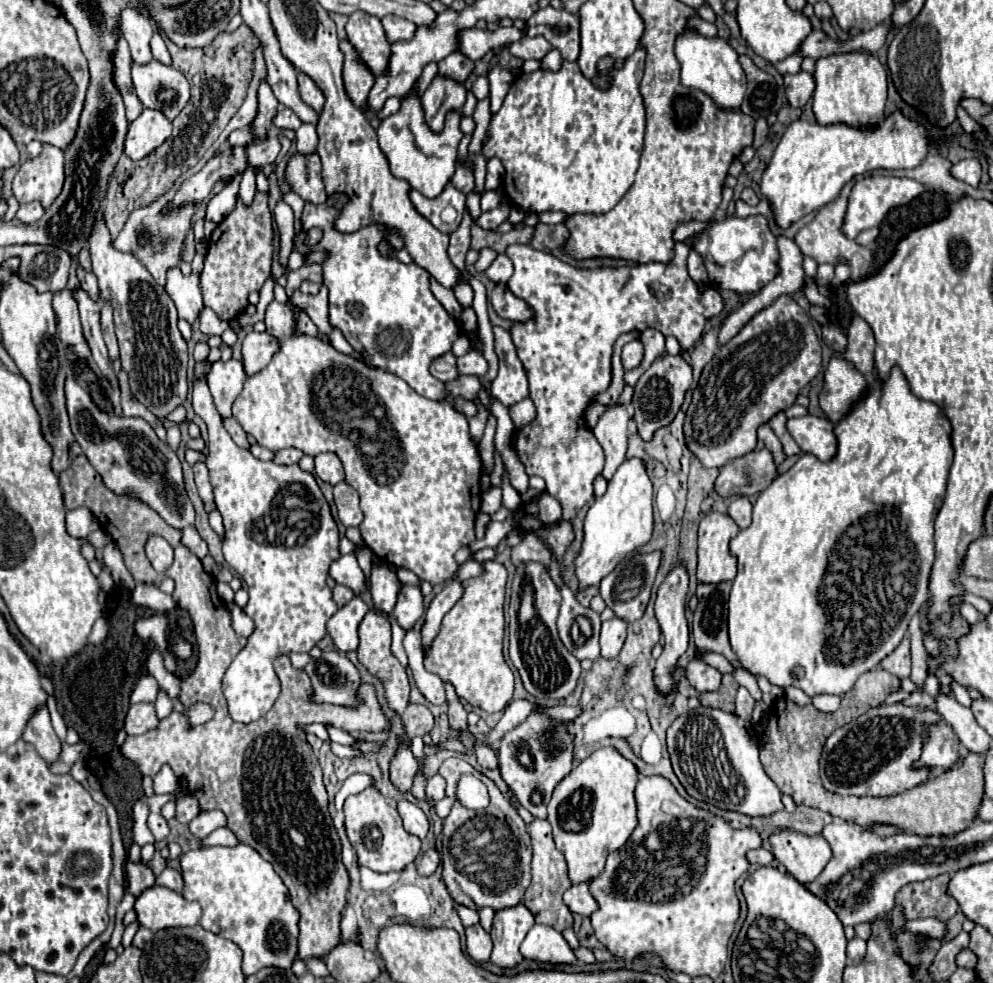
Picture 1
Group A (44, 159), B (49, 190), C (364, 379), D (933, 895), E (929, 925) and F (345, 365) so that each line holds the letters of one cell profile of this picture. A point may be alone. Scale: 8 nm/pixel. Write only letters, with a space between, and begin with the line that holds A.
A B
C F
D
E

